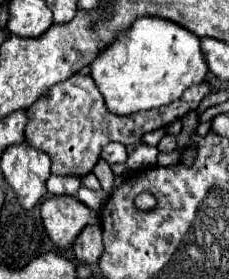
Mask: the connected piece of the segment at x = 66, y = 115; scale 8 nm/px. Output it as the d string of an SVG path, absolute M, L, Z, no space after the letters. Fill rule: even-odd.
M75 74L67 78L61 84L55 84L49 94L41 96L29 110L29 124L25 128L25 142L31 148L37 148L45 152L51 158L51 172L59 176L77 176L83 178L87 176L95 164L101 158L101 150L109 142L121 142L125 146L141 144L143 134L169 126L171 122L183 118L187 112L195 110L201 102L203 96L209 94L209 86L203 82L199 86L189 88L177 102L167 104L165 108L161 106L159 110L149 110L149 112L137 112L129 116L115 116L105 108L103 96L97 90L93 78Z

